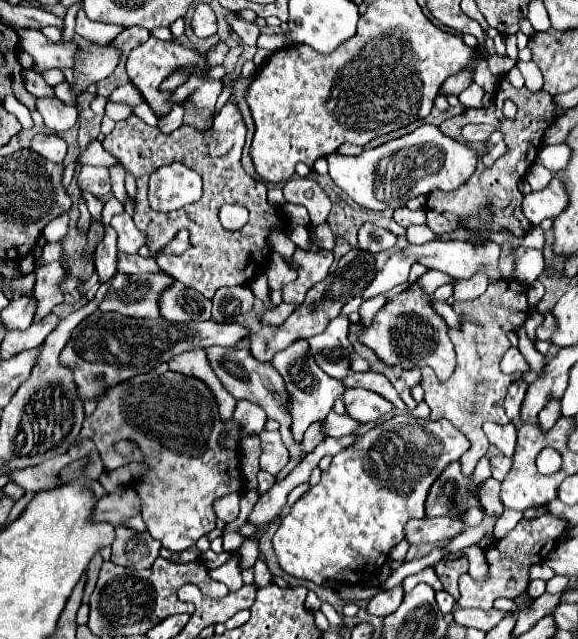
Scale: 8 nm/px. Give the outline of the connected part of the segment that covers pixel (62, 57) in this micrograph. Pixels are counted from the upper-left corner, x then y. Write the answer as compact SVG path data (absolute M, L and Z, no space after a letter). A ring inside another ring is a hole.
M24 28L18 30L20 46L34 56L36 72L42 72L46 68L70 68L72 56L76 54L76 42L56 42L52 44L38 28Z

